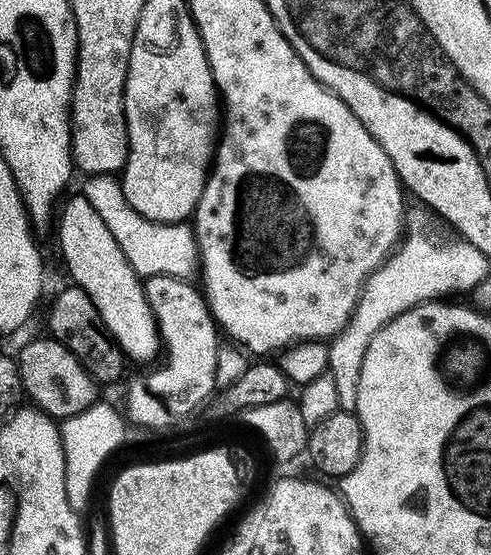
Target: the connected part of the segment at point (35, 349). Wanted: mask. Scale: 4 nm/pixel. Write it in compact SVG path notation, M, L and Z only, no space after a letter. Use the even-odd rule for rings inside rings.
M49 337L34 339L23 345L22 352L17 352L16 358L25 398L51 419L61 421L76 413L84 413L84 409L99 402L99 384L60 341Z

